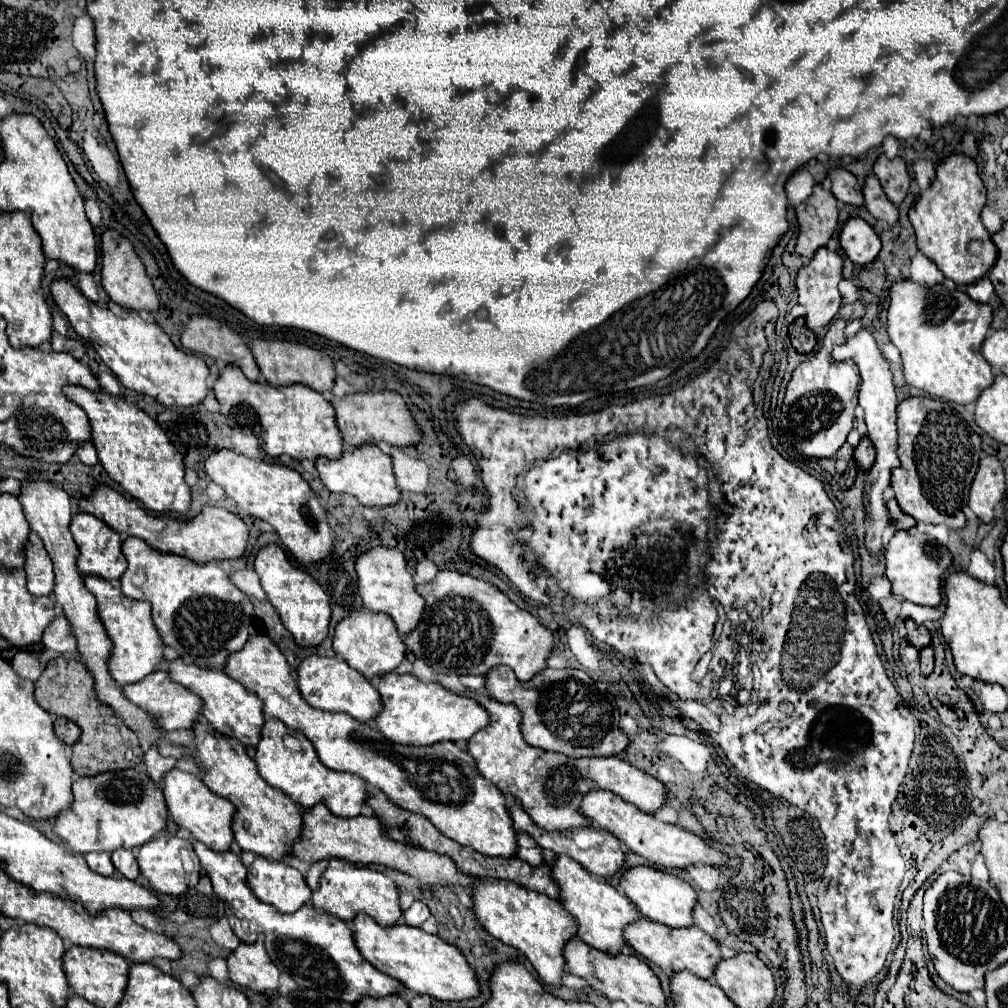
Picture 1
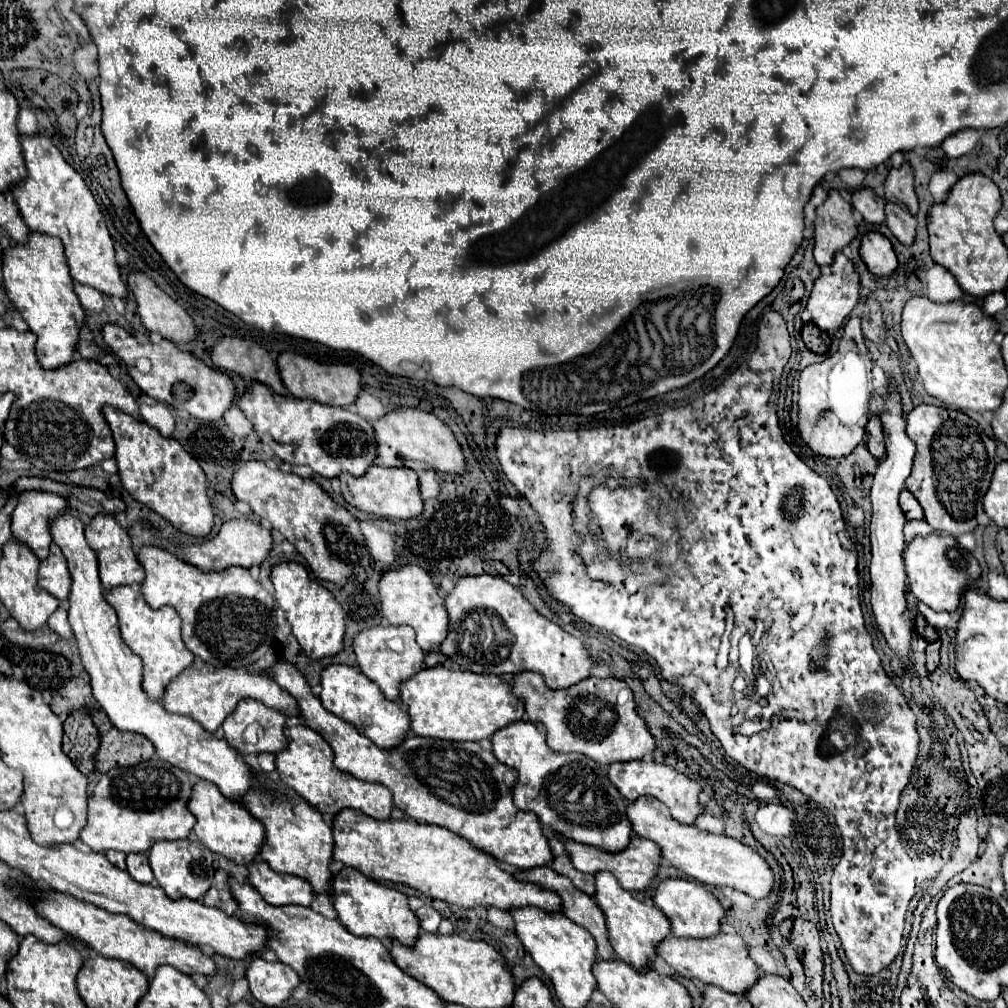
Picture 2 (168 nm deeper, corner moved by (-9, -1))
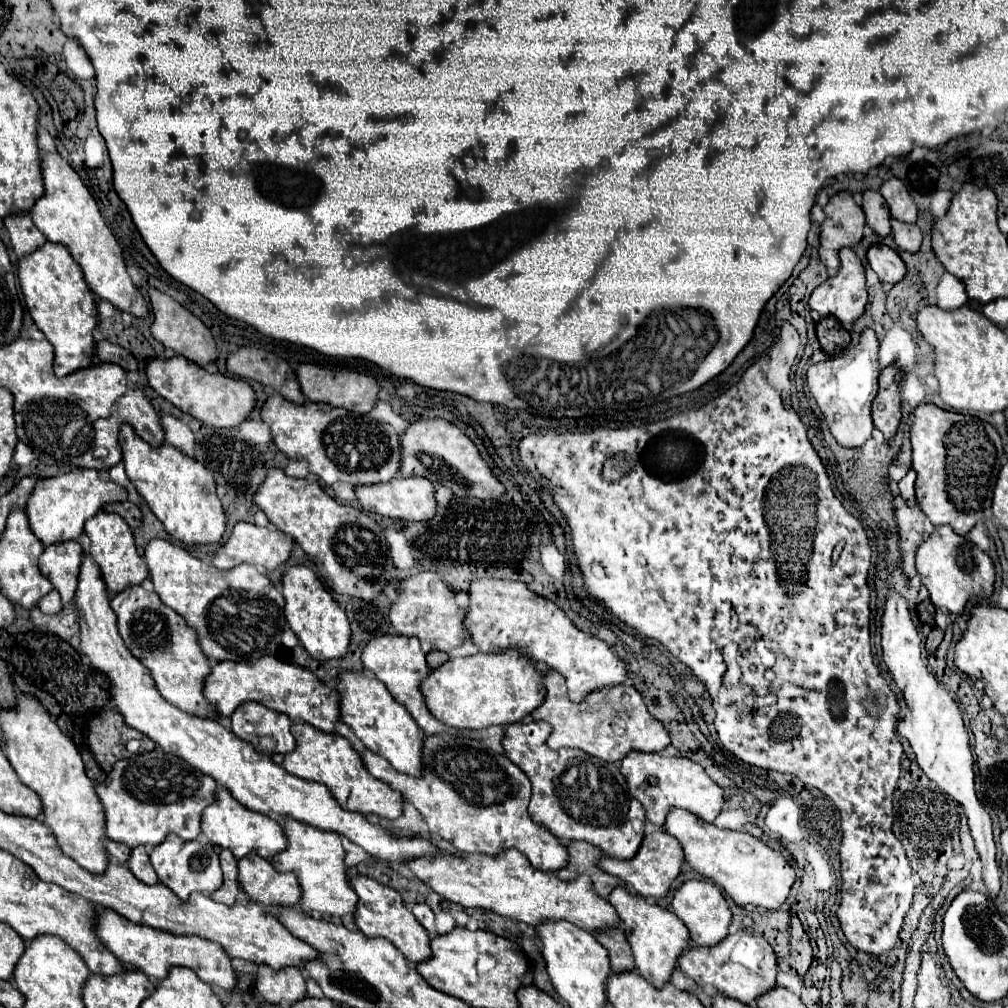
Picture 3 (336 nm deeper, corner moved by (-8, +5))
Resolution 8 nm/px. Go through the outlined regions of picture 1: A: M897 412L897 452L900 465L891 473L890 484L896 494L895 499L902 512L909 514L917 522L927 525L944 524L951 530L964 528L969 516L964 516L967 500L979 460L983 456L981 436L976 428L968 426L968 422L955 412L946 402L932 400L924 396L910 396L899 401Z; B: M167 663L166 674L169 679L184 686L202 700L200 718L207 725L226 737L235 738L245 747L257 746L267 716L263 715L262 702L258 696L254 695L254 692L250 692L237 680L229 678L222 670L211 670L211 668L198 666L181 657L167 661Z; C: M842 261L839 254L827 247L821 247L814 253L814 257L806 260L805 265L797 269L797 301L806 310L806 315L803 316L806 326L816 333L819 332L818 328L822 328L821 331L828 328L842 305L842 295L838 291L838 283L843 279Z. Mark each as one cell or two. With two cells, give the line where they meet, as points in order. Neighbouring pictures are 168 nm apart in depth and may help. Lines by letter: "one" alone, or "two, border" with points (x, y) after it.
A: one
B: one
C: one

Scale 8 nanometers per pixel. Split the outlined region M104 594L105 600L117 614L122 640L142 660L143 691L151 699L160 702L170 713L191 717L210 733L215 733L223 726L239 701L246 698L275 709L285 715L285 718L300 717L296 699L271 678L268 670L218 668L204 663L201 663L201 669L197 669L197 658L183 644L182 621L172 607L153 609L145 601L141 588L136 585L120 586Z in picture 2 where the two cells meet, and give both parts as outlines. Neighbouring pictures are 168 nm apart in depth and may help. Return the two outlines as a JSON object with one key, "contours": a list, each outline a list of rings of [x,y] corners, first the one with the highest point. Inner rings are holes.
{"contours":[[[[120,586],[104,592],[105,600],[115,609],[122,640],[136,653],[143,665],[143,691],[151,699],[161,702],[167,685],[185,669],[196,665],[197,658],[183,644],[182,621],[169,606],[153,609],[145,601],[140,587]]],[[[204,663],[200,666],[201,669],[197,669],[197,664],[185,669],[175,680],[171,681],[171,684],[167,685],[163,700],[160,702],[162,707],[166,707],[170,713],[191,717],[210,733],[215,733],[223,726],[223,722],[231,715],[239,701],[246,698],[275,709],[276,712],[285,715],[285,718],[300,717],[300,708],[296,699],[271,678],[268,670],[247,671],[246,668],[218,668]]]]}

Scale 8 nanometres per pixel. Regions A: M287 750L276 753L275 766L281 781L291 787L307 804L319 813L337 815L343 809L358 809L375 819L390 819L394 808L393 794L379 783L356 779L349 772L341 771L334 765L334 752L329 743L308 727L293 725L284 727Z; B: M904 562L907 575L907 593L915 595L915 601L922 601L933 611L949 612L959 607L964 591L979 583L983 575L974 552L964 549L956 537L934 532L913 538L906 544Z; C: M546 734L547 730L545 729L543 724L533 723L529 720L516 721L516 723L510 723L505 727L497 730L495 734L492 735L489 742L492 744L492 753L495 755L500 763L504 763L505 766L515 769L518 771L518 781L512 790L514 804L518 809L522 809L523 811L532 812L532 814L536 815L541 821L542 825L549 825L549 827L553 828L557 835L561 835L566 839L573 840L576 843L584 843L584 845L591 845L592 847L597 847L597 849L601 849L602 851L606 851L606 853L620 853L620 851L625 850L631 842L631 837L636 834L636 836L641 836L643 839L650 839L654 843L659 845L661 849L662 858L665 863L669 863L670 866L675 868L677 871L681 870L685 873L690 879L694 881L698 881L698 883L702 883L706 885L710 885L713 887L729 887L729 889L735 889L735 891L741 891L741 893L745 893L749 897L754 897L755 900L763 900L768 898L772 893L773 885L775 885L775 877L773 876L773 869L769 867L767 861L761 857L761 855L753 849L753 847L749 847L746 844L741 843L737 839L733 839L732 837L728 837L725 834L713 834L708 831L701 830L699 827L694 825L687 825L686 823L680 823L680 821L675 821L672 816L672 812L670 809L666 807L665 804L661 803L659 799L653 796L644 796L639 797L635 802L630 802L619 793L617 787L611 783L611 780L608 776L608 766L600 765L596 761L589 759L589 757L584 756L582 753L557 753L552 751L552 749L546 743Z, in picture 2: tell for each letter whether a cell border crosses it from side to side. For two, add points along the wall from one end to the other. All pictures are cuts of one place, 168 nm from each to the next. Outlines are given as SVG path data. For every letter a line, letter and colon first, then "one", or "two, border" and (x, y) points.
A: one
B: one
C: two, border (629, 801), (626, 807), (626, 814), (634, 833)

